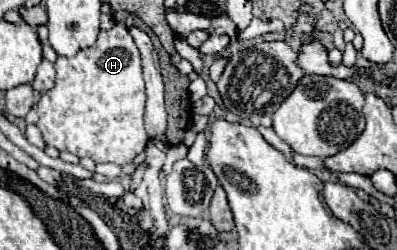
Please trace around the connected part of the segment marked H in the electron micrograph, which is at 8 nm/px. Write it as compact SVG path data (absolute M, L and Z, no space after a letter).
M115 24L111 30L101 30L97 42L91 48L79 50L73 58L59 56L55 60L55 86L41 94L37 102L39 130L47 146L55 146L59 152L71 152L79 158L89 156L93 162L113 162L125 166L143 150L147 142L147 132L143 128L145 112L145 82L141 74L139 50L129 36L127 26Z

